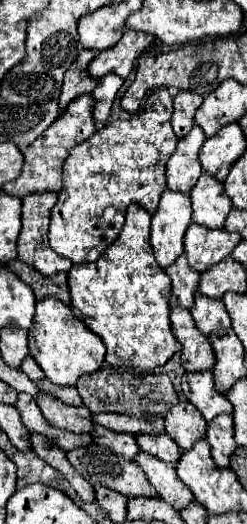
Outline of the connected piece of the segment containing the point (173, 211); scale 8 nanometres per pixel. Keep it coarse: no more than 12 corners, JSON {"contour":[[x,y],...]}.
{"contour":[[164,190],[150,244],[168,268],[184,252],[190,196]]}

